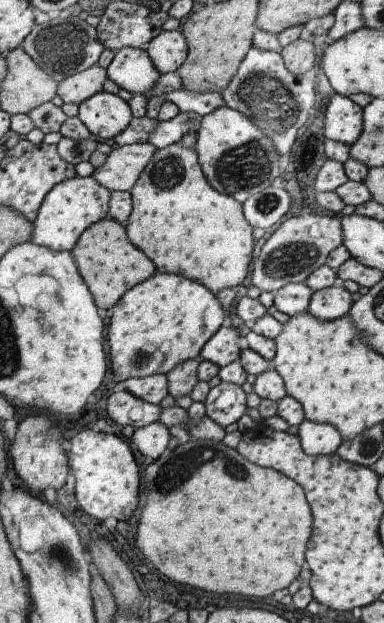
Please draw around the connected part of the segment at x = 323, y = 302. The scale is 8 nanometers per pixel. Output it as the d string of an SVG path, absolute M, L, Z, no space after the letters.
M341 283L314 291L307 311L317 320L337 320L353 306L351 293Z

